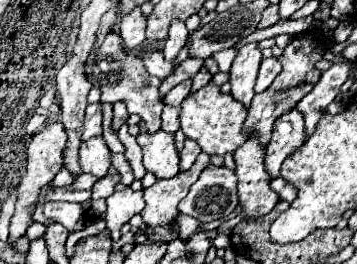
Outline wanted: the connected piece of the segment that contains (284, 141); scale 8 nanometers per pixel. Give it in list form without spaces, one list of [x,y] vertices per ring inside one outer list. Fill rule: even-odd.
[[[293,109],[291,113],[283,113],[283,117],[275,121],[273,137],[265,147],[265,169],[271,177],[279,177],[281,163],[303,143],[303,139],[303,115],[297,109]]]

